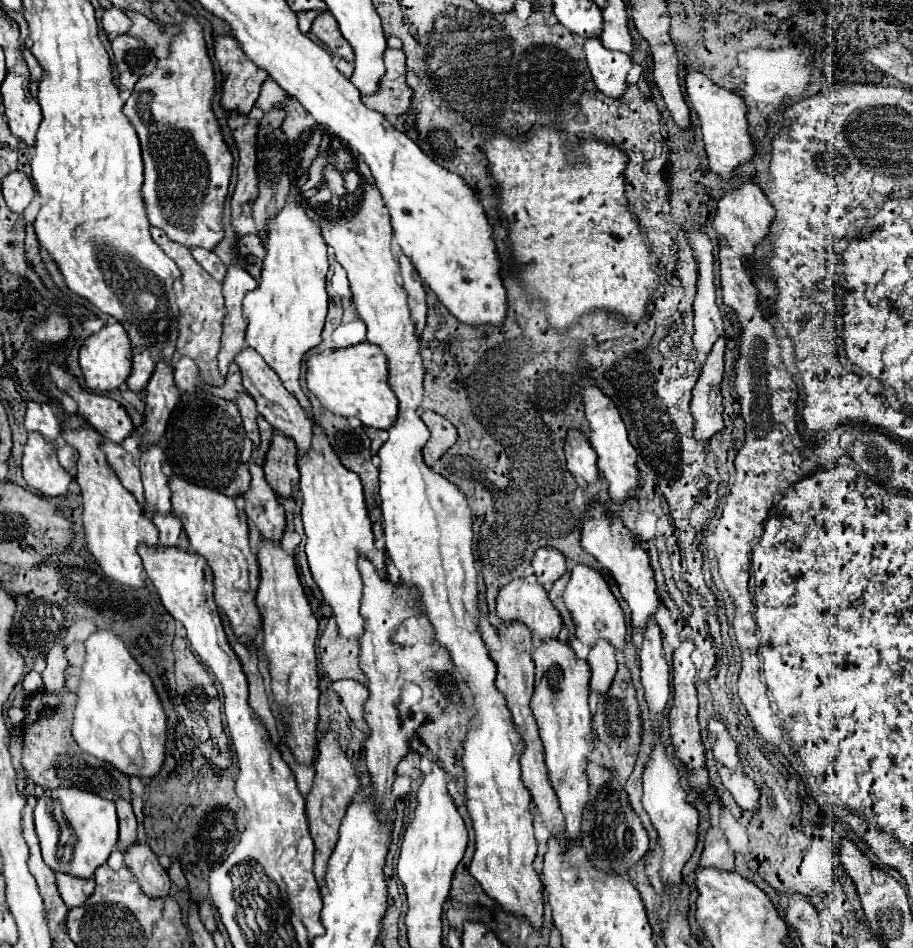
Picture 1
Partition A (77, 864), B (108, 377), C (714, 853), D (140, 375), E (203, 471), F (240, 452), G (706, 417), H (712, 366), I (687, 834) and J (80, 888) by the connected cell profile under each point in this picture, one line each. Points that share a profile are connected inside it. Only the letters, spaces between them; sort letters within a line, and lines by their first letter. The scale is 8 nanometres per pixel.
A
B
C
D
E F
G H
I
J

